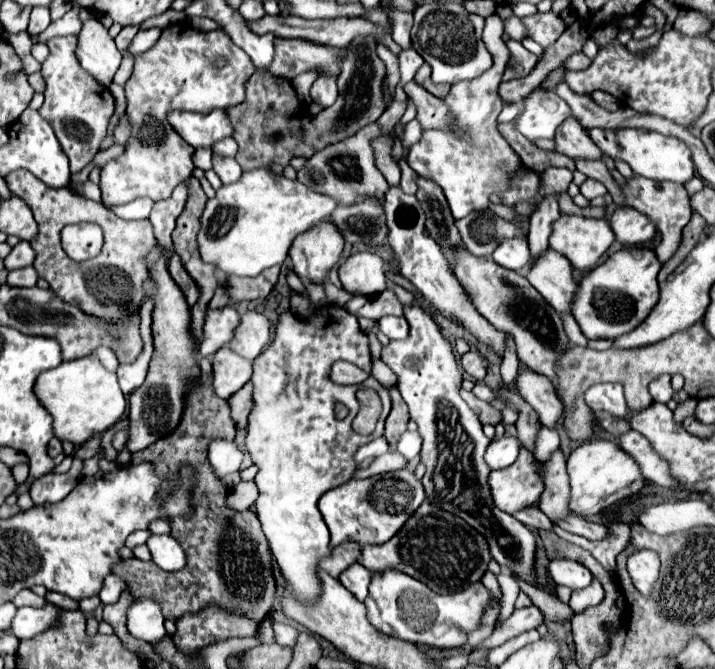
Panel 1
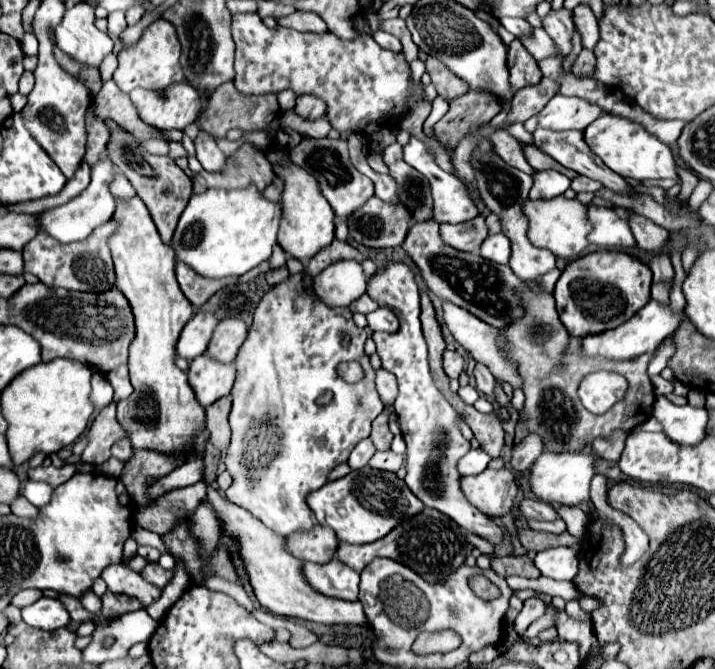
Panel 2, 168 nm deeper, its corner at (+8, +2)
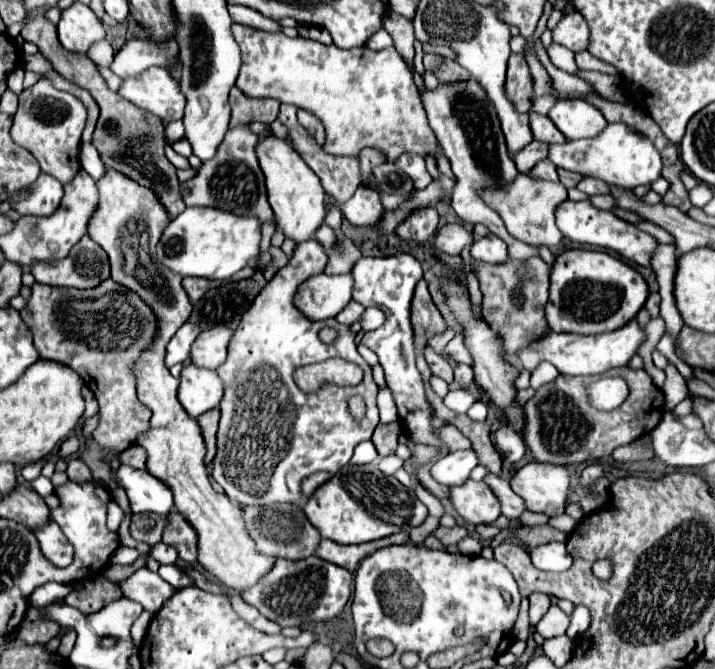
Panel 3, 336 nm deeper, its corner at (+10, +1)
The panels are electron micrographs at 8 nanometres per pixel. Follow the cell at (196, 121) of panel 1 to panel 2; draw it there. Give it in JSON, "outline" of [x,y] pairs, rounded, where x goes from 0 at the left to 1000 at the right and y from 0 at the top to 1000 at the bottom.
{"outline":[[[252,126],[235,135],[235,141],[213,141],[210,135],[185,135],[185,155],[193,164],[199,182],[224,194],[257,194],[274,182],[283,164],[283,146],[269,129]]]}

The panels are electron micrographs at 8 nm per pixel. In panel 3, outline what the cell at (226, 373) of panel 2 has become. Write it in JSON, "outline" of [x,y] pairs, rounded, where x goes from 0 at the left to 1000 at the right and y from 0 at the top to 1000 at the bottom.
{"outline":[[[263,543],[252,561],[249,599],[266,623],[277,623],[299,611],[310,596],[310,570],[302,555]]]}

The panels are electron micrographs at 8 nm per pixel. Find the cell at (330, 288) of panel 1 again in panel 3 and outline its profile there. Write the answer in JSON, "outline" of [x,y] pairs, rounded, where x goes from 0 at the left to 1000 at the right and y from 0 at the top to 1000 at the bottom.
{"outline":[[[450,333],[448,339],[445,339],[445,345],[439,348],[439,354],[450,363],[450,369],[456,372],[456,375],[464,375],[464,369],[467,369],[467,363],[470,363],[470,348],[456,336],[456,333]]]}

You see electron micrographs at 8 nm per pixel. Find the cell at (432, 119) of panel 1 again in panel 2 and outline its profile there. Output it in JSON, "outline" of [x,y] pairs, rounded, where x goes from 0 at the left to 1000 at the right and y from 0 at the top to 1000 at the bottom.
{"outline":[[[697,194],[685,203],[685,212],[688,212],[688,221],[691,221],[691,230],[699,233],[710,248],[722,251],[722,254],[730,254],[733,260],[747,260],[744,248],[738,248],[730,224],[727,224],[727,212],[713,203],[708,194]]]}

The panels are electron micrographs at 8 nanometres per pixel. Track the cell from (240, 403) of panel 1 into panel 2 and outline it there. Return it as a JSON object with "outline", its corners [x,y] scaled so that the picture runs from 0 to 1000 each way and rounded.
{"outline":[[[313,592],[288,610],[288,640],[294,646],[294,661],[305,673],[316,673],[322,661],[322,634],[319,634],[322,607],[324,607],[324,595]]]}

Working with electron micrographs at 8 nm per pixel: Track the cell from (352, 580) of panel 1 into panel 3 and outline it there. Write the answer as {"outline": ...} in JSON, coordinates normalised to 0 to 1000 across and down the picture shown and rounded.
{"outline":[[[445,833],[417,839],[386,836],[383,848],[350,880],[336,883],[338,895],[358,907],[364,919],[392,937],[425,937],[431,931],[462,928],[476,919],[492,889],[492,857]]]}

